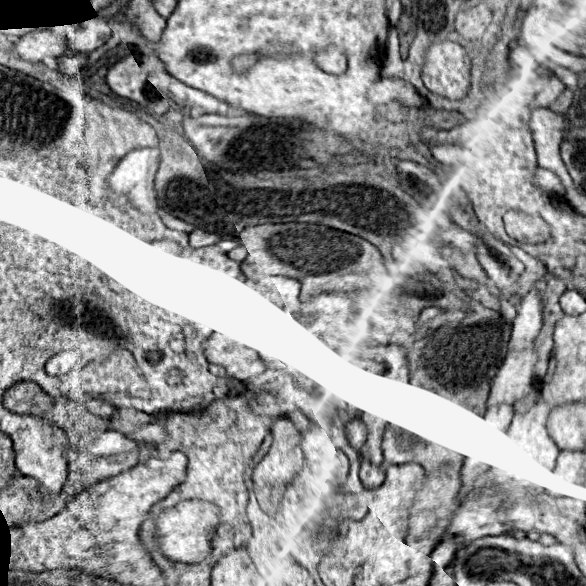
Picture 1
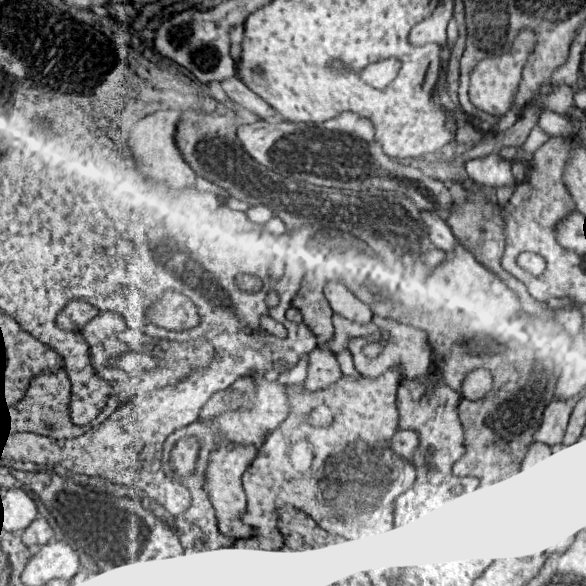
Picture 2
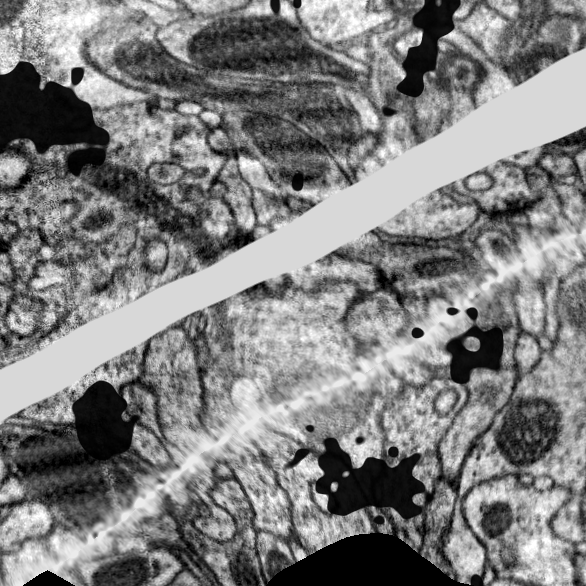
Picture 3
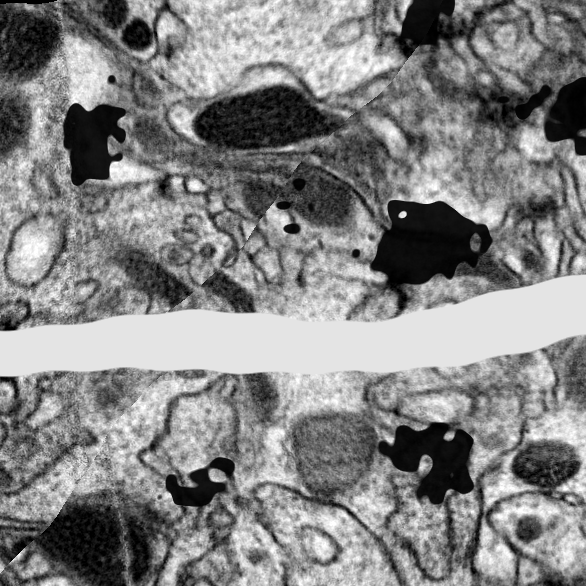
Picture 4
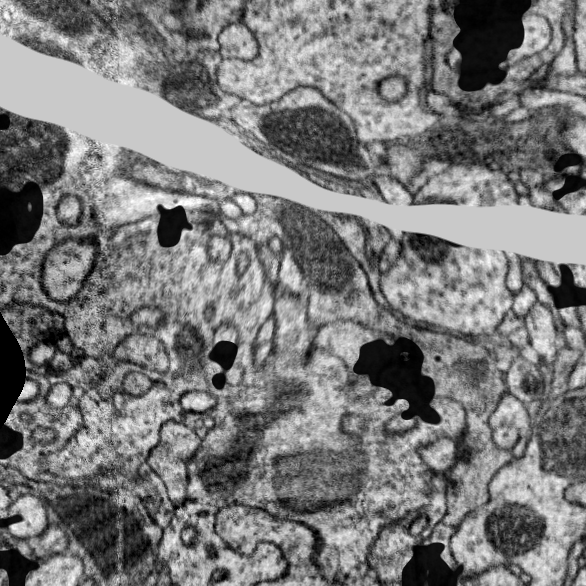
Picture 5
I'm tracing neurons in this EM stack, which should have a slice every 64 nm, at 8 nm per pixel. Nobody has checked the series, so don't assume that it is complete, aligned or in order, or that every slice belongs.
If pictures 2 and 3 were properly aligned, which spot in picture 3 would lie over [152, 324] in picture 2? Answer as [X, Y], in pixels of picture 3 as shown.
[76, 235]

